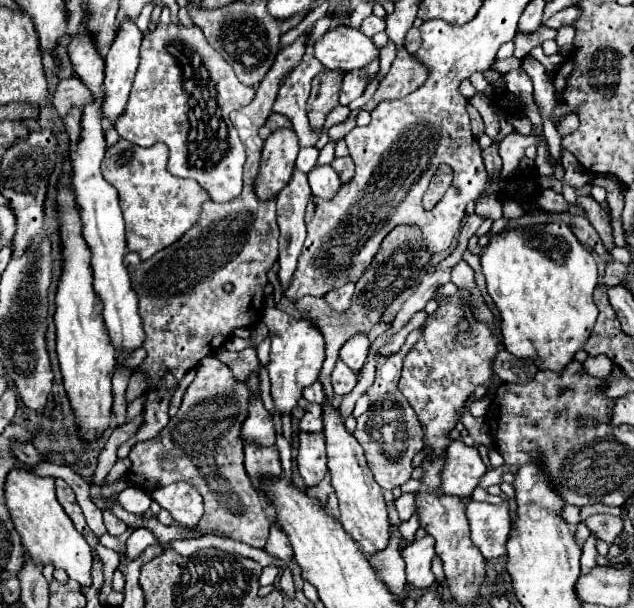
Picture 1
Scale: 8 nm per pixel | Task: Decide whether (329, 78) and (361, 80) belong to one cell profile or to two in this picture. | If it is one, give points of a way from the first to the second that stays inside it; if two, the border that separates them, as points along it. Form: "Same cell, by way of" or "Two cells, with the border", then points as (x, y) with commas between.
Two cells, with the border (339, 104), (340, 89), (342, 88), (342, 83), (344, 77), (346, 76), (346, 72)

